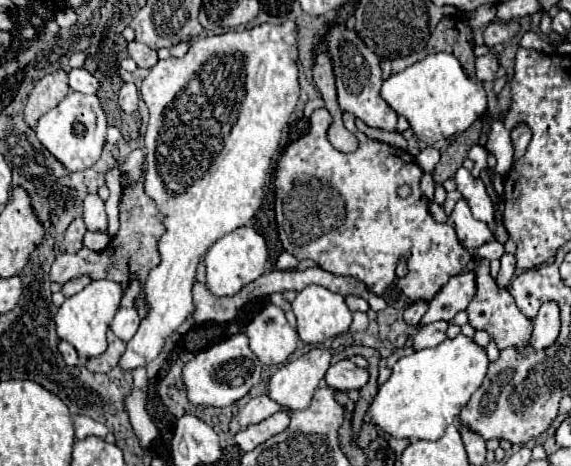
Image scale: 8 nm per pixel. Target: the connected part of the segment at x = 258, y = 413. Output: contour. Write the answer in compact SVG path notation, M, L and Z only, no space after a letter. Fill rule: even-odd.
M266 394L264 396L256 396L232 418L230 434L240 432L240 428L246 428L248 424L266 420L268 416L272 416L274 412L280 412L280 410L282 410L282 406L278 402L274 402L272 398L268 398Z

